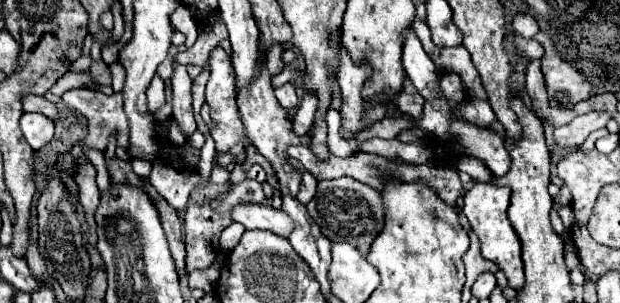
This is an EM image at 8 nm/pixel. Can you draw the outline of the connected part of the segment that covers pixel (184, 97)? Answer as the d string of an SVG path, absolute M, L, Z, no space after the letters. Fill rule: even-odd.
M172 63L172 115L178 121L178 125L184 129L186 137L196 129L194 115L192 115L192 77L186 71L186 65Z

